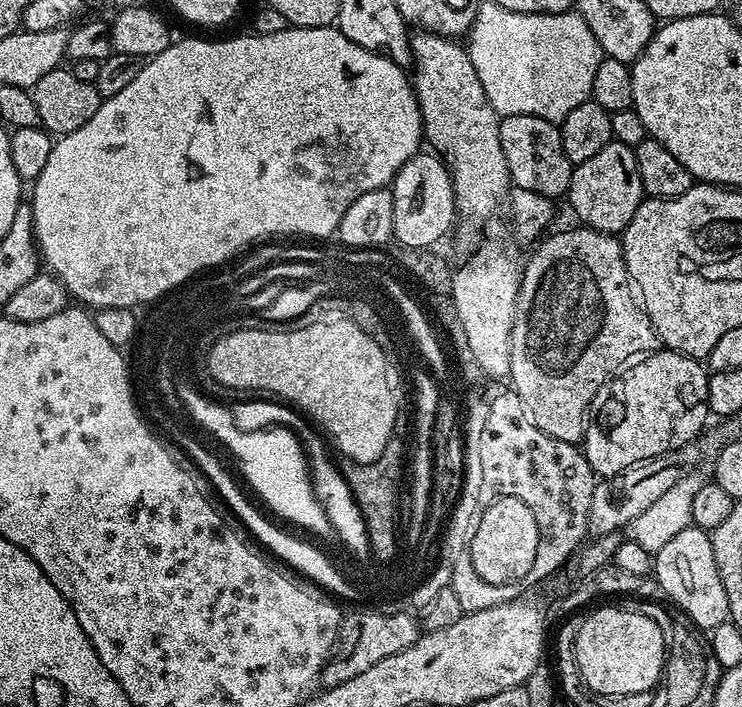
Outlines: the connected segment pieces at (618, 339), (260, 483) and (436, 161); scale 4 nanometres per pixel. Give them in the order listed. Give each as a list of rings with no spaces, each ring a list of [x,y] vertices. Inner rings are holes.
[[[587,226],[575,227],[570,229],[569,232],[556,232],[553,236],[551,234],[545,235],[535,245],[535,248],[537,247],[536,253],[529,258],[528,265],[526,263],[523,265],[520,278],[520,297],[516,299],[516,317],[510,334],[510,363],[512,363],[514,370],[510,375],[510,384],[512,388],[520,384],[515,392],[521,402],[524,403],[524,409],[534,422],[534,426],[538,426],[538,430],[550,434],[550,438],[555,440],[579,445],[584,439],[584,425],[590,415],[592,399],[598,394],[598,390],[633,358],[657,351],[661,347],[661,342],[656,334],[656,327],[650,322],[648,313],[644,311],[634,295],[633,285],[628,278],[628,268],[624,265],[623,243],[615,235],[606,232],[595,232],[593,228]]]
[[[273,426],[263,433],[232,436],[232,449],[239,453],[244,470],[259,488],[257,497],[265,500],[282,519],[316,536],[333,535],[330,518],[326,518],[326,510],[322,510],[316,491],[312,489],[310,461],[291,428]]]
[[[421,150],[407,160],[390,186],[394,202],[393,237],[408,250],[431,249],[458,220],[452,173],[439,155],[427,151]]]

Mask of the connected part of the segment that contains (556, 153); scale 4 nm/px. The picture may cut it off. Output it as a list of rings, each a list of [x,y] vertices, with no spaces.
[[[537,116],[503,117],[500,121],[500,141],[506,154],[508,174],[515,187],[553,198],[563,197],[567,193],[574,166],[566,158],[560,129],[553,121]]]

